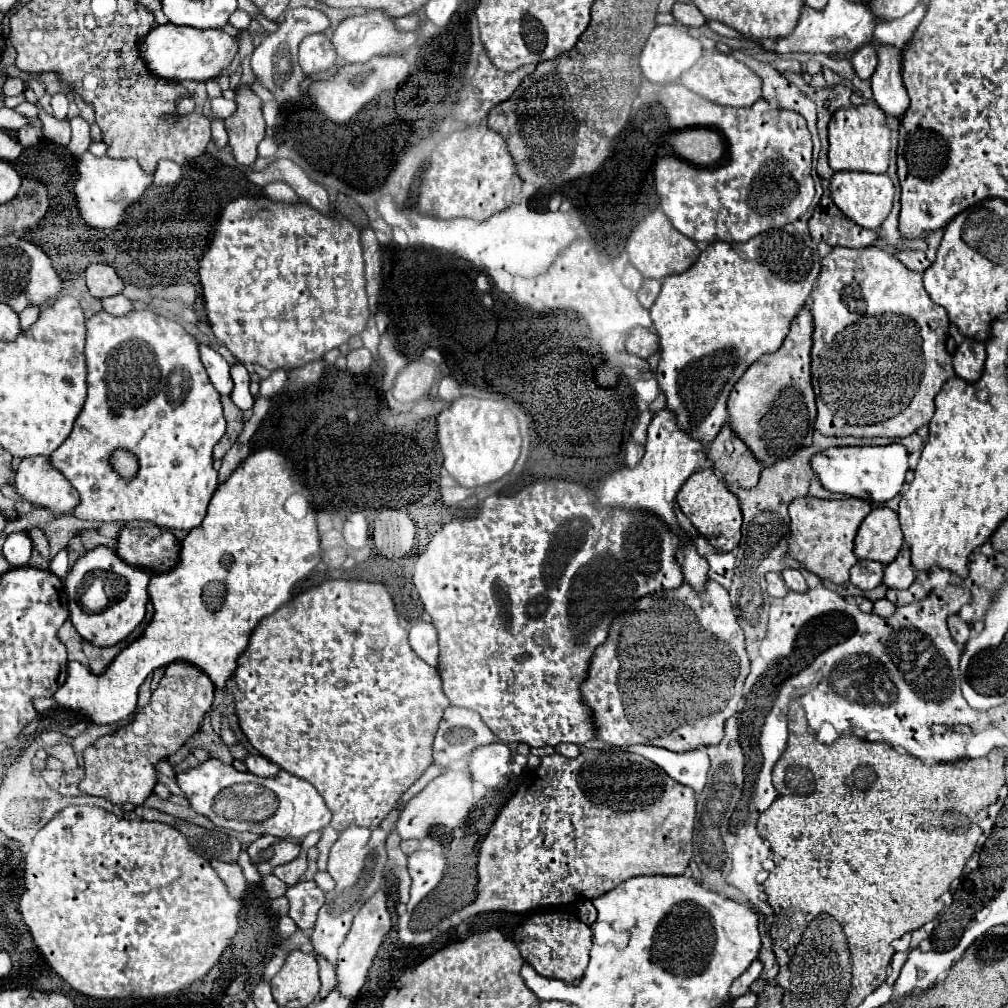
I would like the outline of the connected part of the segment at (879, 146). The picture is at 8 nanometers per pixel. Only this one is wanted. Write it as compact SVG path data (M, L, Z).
M851 105L837 109L829 121L829 167L833 171L865 171L885 173L889 165L891 131L885 123L885 113L875 105Z

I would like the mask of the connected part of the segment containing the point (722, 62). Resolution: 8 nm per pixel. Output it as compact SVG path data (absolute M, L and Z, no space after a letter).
M707 53L703 55L697 65L689 71L685 71L685 75L681 75L679 79L681 85L685 85L687 89L695 91L697 95L723 105L723 107L749 107L751 103L755 103L761 97L761 79L757 79L757 75L743 63L739 63L737 59L731 59L731 55L723 55L723 53Z

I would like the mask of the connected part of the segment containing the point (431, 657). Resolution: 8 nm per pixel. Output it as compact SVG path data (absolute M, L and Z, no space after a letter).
M415 623L409 631L409 641L413 651L431 667L437 665L439 659L439 645L437 645L437 631L433 623Z

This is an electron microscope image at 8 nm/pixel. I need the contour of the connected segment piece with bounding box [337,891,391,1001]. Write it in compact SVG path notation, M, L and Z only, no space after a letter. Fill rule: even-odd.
M377 891L361 909L359 913L355 915L353 919L353 925L351 925L351 931L347 933L347 939L343 941L343 945L339 947L339 957L337 957L337 991L353 1001L357 999L363 983L365 983L365 977L367 977L367 971L379 951L379 945L383 943L383 937L385 933L391 929L391 915L387 911L387 905L385 905L385 893L383 891Z

